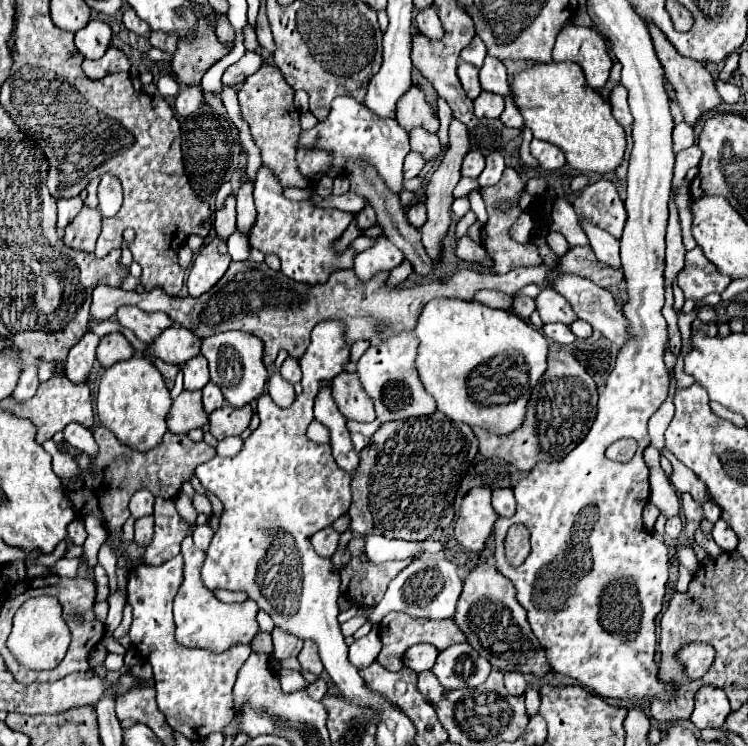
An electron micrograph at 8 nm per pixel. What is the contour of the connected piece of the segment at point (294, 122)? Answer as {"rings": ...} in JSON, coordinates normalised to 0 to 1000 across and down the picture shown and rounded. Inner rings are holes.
{"rings":[[[353,84],[340,99],[333,102],[318,122],[318,135],[324,143],[324,154],[334,168],[340,192],[350,202],[350,216],[372,235],[377,251],[412,251],[412,240],[398,229],[396,202],[398,202],[398,181],[401,181],[401,151],[390,138],[393,119],[380,109],[377,98],[369,88]]]}

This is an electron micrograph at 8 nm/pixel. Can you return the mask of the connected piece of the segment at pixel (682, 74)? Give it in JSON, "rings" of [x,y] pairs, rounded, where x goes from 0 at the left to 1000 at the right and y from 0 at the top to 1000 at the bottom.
{"rings":[[[866,28],[866,39],[869,39],[869,47],[872,47],[872,52],[874,52],[874,66],[877,66],[877,74],[880,74],[882,84],[885,84],[885,90],[888,90],[890,106],[893,106],[893,111],[898,114],[898,119],[904,122],[904,138],[909,141],[909,146],[912,146],[912,151],[914,151],[914,162],[917,162],[920,168],[928,168],[930,160],[933,160],[941,149],[949,149],[949,146],[960,143],[963,135],[965,135],[963,127],[960,127],[960,122],[957,122],[957,117],[955,117],[955,106],[952,106],[952,101],[947,98],[947,92],[939,90],[933,82],[912,76],[912,74],[901,66],[901,60],[890,52],[890,47],[885,47],[885,42],[882,42],[874,31]]]}

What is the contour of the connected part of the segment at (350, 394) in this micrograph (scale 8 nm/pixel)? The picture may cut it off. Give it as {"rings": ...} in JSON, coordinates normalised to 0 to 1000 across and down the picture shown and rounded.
{"rings":[[[455,500],[444,516],[444,532],[463,562],[484,567],[503,562],[497,535],[489,529],[489,524],[484,524],[484,516],[479,513],[479,500]]]}

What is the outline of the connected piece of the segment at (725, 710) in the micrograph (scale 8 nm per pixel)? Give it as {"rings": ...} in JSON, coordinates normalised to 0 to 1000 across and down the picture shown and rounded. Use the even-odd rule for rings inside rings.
{"rings":[[[939,921],[930,926],[930,948],[922,961],[922,966],[933,977],[944,975],[965,975],[973,956],[976,956],[976,942],[971,937],[971,929],[960,921]]]}

